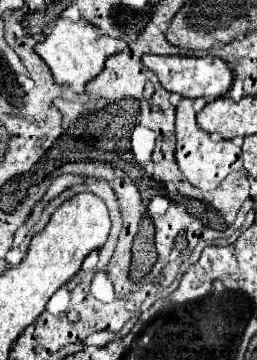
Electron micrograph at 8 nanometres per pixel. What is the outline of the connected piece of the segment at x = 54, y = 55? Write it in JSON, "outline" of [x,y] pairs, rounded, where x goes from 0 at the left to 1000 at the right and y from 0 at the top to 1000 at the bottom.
{"outline":[[[230,47],[214,58],[214,69],[198,75],[198,92],[175,103],[175,114],[136,125],[136,142],[160,153],[160,164],[191,181],[214,231],[230,236],[261,236],[300,258],[323,258],[331,231],[346,219],[362,219],[393,192],[401,175],[424,153],[479,142],[494,125],[486,114],[455,114],[432,108],[401,92],[385,92],[385,81],[370,69],[354,69],[346,58],[276,58],[253,47]]]}

